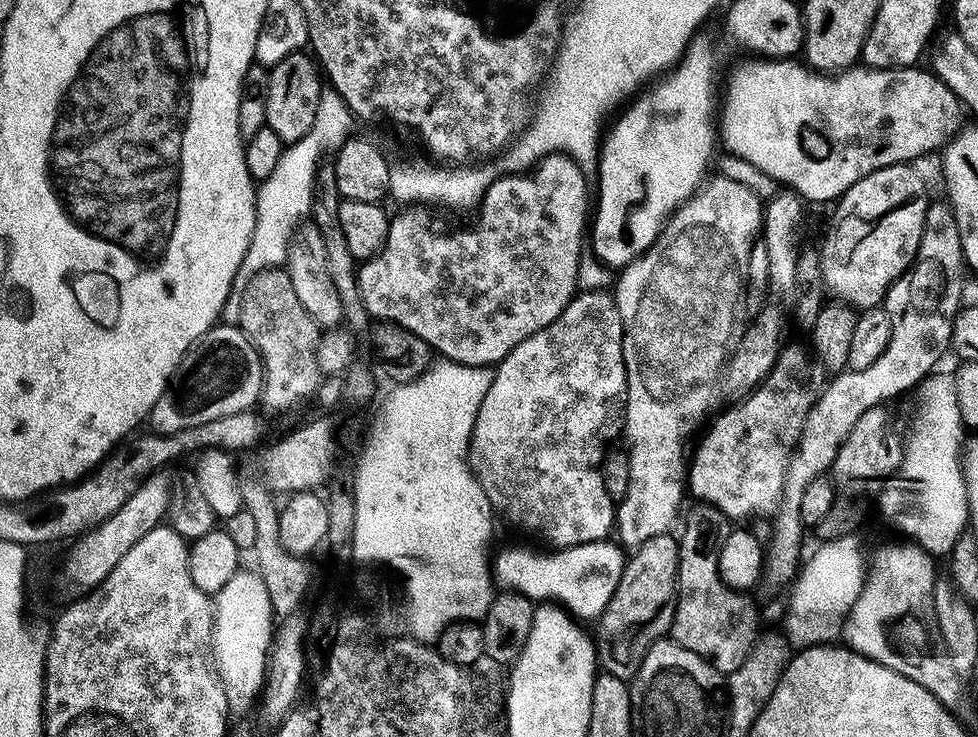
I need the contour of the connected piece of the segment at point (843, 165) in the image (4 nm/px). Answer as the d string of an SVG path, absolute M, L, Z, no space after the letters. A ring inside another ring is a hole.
M752 58L749 64L740 64L732 72L732 77L728 80L728 89L722 92L722 107L718 112L718 136L724 144L740 160L745 160L752 168L757 168L760 172L765 172L772 180L777 180L780 186L787 186L791 191L797 192L805 201L811 200L832 200L839 201L854 182L866 178L874 170L882 170L886 166L895 164L906 164L916 162L919 156L924 156L927 152L943 149L944 145L960 131L962 121L960 112L962 105L945 86L938 77L931 71L923 72L920 66L910 68L869 68L867 66L853 66L844 72L835 74L821 74L808 67L807 63L796 58Z

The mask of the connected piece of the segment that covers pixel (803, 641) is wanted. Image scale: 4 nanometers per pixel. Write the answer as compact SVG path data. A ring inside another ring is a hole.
M859 535L837 540L825 540L812 557L803 561L791 587L788 613L784 616L782 631L793 649L812 648L816 644L831 644L843 633L854 602L864 589L866 579L866 552L860 549Z

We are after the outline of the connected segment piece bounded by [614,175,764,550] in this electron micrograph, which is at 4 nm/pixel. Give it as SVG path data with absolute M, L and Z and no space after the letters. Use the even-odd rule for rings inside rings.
M716 176L705 179L704 183L696 189L696 193L689 198L681 208L677 208L669 218L658 238L648 247L643 256L631 260L614 280L614 295L618 314L622 314L622 358L626 366L626 382L628 383L628 401L624 403L624 422L626 425L626 440L632 443L630 455L632 466L630 472L630 490L626 490L626 498L618 502L614 532L619 543L625 549L635 550L644 542L650 542L650 538L663 536L669 531L668 528L676 520L680 512L680 499L686 496L686 457L688 452L688 439L692 431L704 420L704 415L716 404L716 387L721 387L724 369L728 366L728 360L734 354L741 336L744 335L745 325L736 324L736 319L742 316L742 301L744 289L748 279L748 263L750 262L750 250L756 243L762 232L764 223L764 204L759 200L746 185L740 180L731 180L728 176Z

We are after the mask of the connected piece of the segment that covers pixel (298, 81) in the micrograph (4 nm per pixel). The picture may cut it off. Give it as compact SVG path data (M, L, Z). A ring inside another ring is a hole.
M304 50L286 54L282 62L268 68L266 127L274 130L285 146L306 138L306 134L310 134L310 126L314 126L314 114L318 114L321 91L322 72L315 59Z

